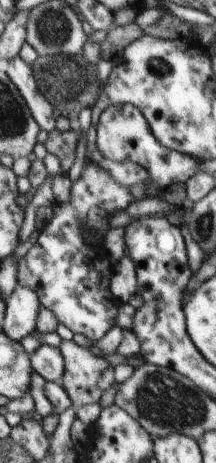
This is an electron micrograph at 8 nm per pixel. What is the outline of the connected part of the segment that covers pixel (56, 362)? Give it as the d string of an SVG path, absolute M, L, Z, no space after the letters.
M42 344L29 356L33 371L39 373L47 382L61 385L65 363L60 348Z

